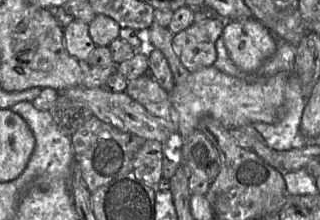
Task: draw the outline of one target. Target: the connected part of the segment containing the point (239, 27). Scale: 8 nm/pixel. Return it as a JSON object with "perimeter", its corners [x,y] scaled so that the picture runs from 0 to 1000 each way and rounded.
{"perimeter":[[[794,77],[713,100],[697,177],[725,282],[769,332],[803,332],[866,223],[863,164]]]}

